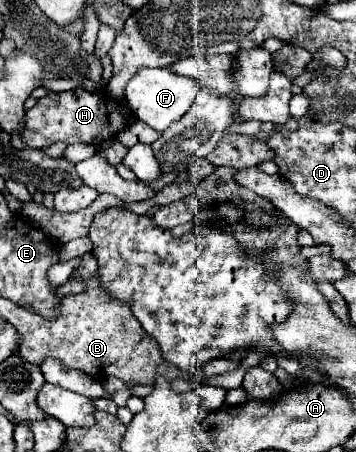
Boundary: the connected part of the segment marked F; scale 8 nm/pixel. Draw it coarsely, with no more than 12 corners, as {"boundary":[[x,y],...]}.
{"boundary":[[144,66],[124,100],[164,132],[190,110],[200,86],[170,68]]}

